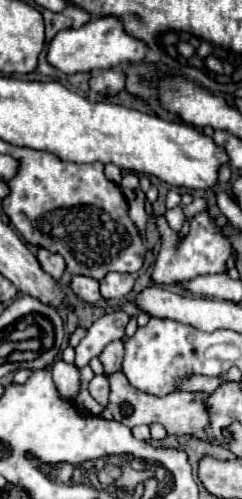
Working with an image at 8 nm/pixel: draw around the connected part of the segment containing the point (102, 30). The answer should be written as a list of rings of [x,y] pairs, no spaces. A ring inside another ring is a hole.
[[[100,17],[92,19],[80,29],[64,29],[56,33],[56,37],[48,45],[46,59],[52,67],[62,73],[80,73],[80,71],[104,71],[118,63],[140,63],[144,61],[146,45],[138,39],[130,39],[124,33],[120,19],[116,17]]]

